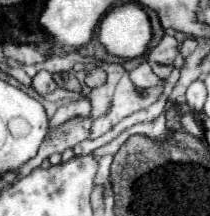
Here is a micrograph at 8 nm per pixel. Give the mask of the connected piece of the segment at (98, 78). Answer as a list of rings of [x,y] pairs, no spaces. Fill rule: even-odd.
[[[95,67],[95,69],[91,69],[89,73],[87,73],[87,79],[85,79],[85,83],[93,89],[93,87],[99,87],[99,85],[103,85],[105,83],[105,79],[107,79],[107,75],[105,75],[105,71],[101,69],[101,67]]]

